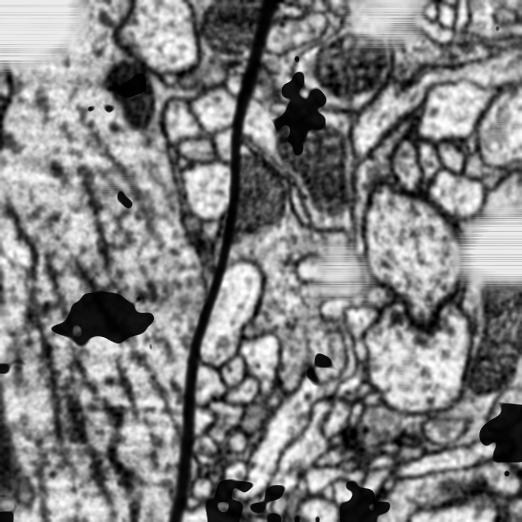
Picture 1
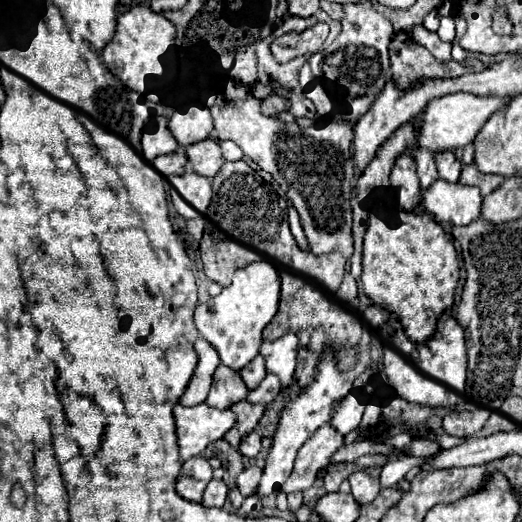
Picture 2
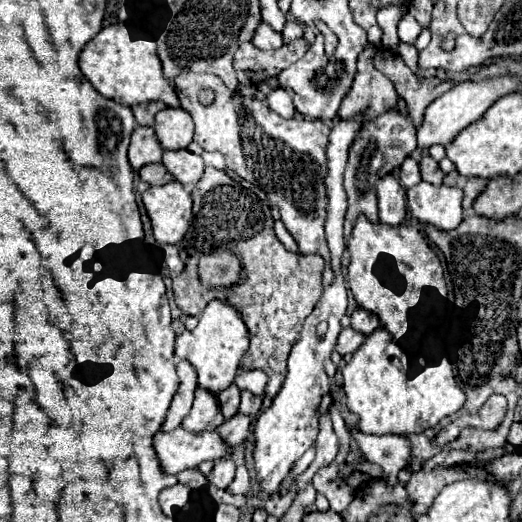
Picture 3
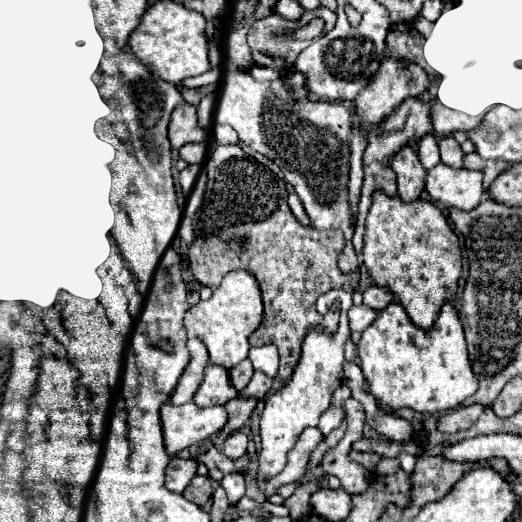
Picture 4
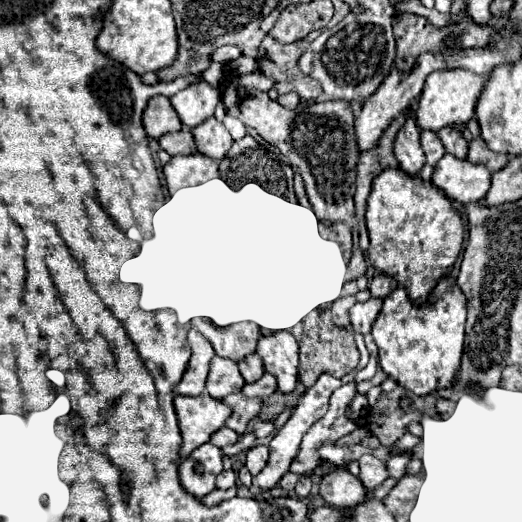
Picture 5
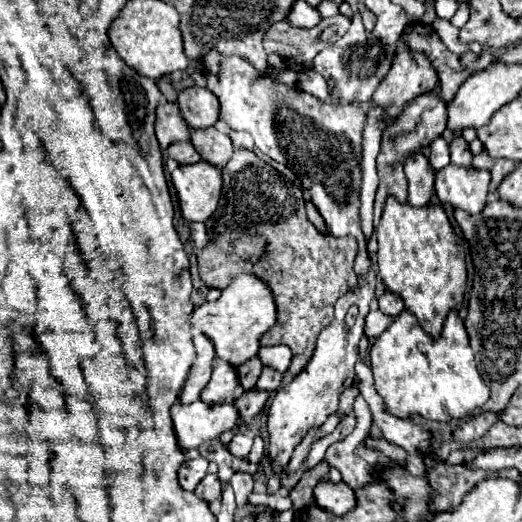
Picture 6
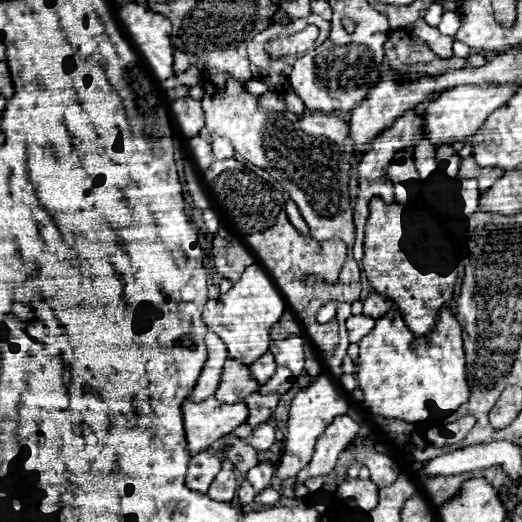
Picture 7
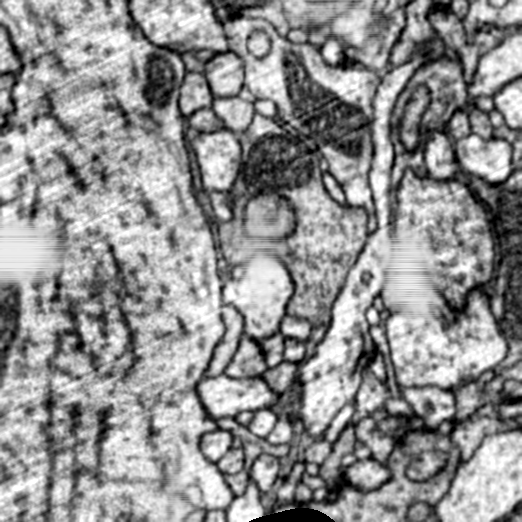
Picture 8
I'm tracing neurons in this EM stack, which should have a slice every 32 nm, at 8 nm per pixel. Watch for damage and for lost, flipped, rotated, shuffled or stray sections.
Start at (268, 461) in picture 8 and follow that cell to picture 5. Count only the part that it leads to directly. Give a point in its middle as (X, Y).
(257, 456)

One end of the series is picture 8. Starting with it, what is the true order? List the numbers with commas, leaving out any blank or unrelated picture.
8, 3, 6, 4, 7, 2, 1, 5

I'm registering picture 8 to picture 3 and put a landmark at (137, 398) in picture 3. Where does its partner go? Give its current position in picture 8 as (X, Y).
(180, 344)

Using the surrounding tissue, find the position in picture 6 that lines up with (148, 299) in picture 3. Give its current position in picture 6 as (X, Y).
(171, 273)

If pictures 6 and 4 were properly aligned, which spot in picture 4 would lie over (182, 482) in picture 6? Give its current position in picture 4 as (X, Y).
(169, 481)

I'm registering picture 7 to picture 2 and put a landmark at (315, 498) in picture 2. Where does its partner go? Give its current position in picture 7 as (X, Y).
(334, 483)

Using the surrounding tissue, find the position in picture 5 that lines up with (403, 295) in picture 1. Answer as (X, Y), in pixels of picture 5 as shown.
(403, 282)

